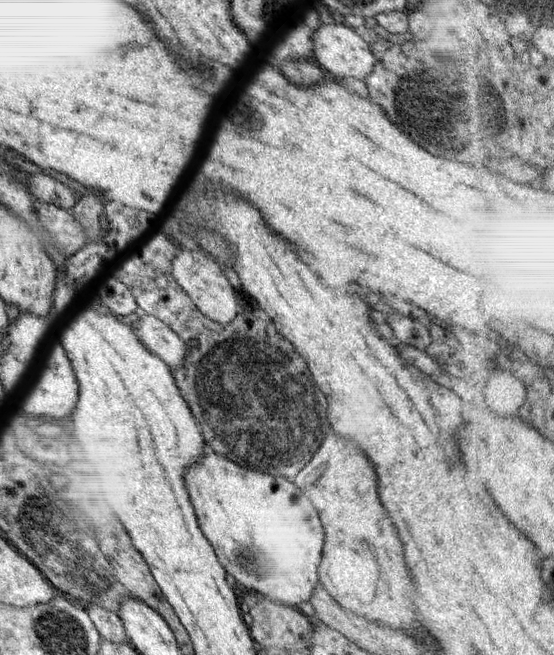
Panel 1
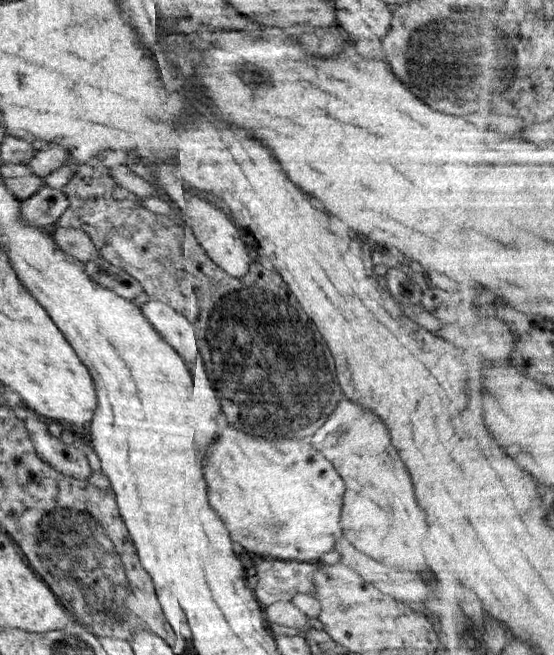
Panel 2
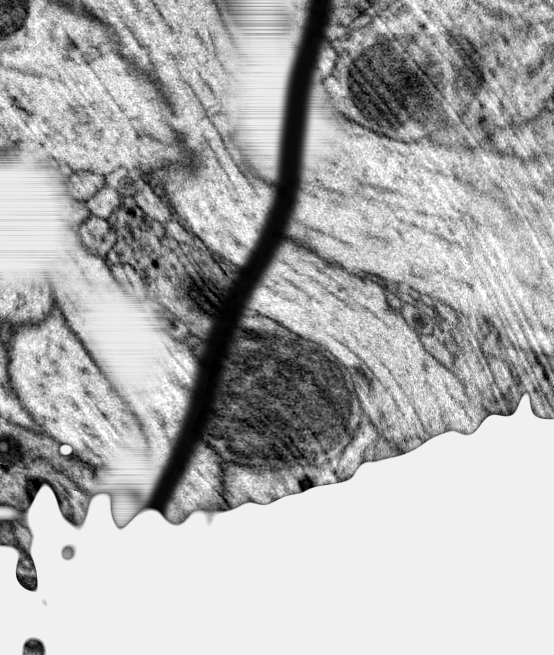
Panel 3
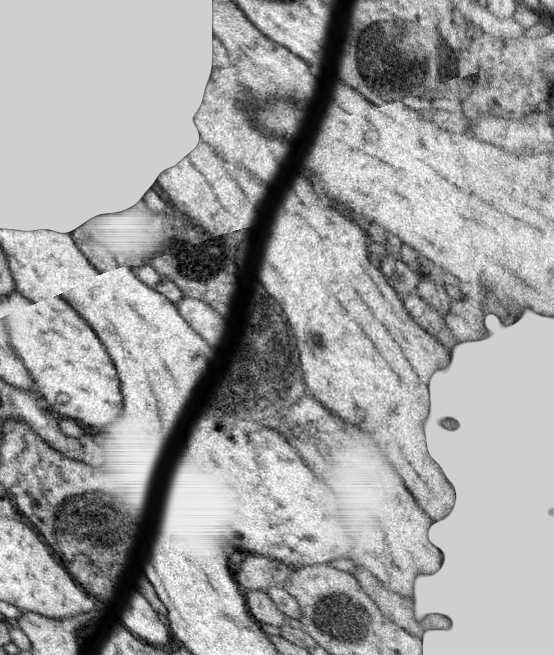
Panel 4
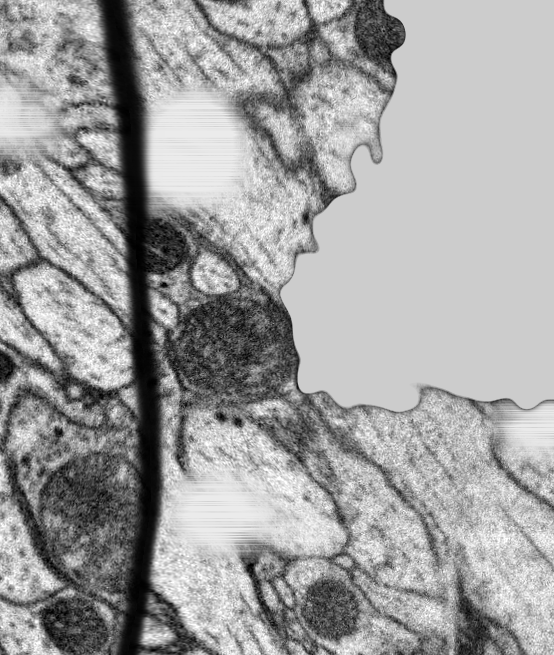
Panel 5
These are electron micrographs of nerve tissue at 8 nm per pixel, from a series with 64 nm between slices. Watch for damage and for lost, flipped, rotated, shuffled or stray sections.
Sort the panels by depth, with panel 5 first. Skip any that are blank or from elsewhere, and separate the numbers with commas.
5, 4, 3, 2, 1

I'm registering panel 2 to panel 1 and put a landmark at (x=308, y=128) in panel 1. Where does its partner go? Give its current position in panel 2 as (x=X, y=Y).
(x=325, y=86)

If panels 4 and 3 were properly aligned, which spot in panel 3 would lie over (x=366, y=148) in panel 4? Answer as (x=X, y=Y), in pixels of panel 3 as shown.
(x=357, y=201)

